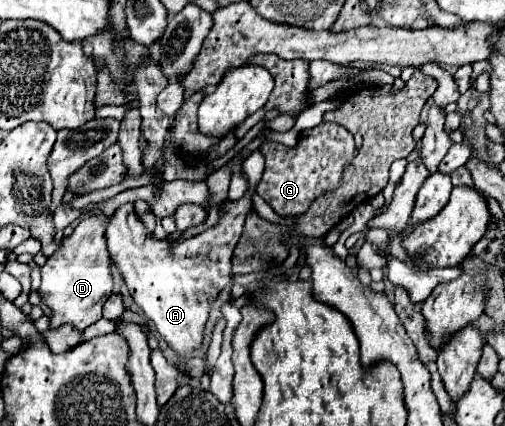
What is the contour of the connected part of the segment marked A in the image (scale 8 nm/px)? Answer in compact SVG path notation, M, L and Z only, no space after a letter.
M255 151L251 157L247 157L243 161L243 171L247 175L249 193L239 201L225 201L225 213L221 213L219 223L185 241L173 243L155 239L153 233L149 233L139 221L133 203L117 207L117 211L109 219L105 239L111 261L121 271L121 277L125 279L125 285L139 309L149 321L153 321L159 335L169 343L169 347L179 355L181 361L185 361L185 355L201 345L209 307L217 299L219 291L227 283L231 283L233 249L241 237L245 217L251 211L251 195L255 193L255 185L263 175L263 167L265 159L261 151Z

